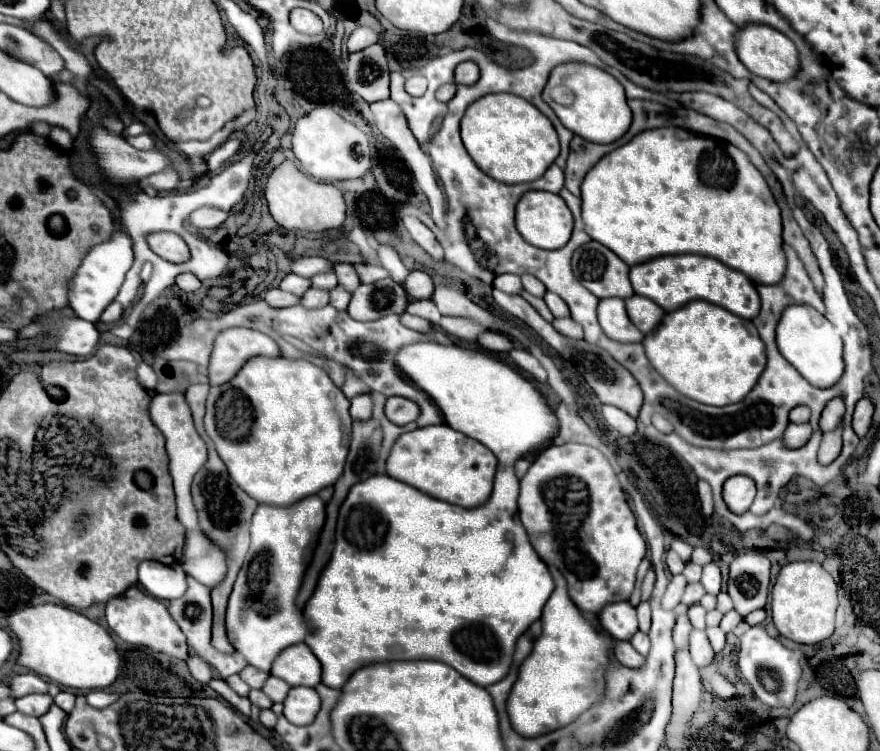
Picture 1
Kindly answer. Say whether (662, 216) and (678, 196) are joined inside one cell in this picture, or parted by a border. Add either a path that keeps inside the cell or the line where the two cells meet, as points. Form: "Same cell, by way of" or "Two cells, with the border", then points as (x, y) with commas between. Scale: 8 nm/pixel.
Same cell, by way of (671, 205)

